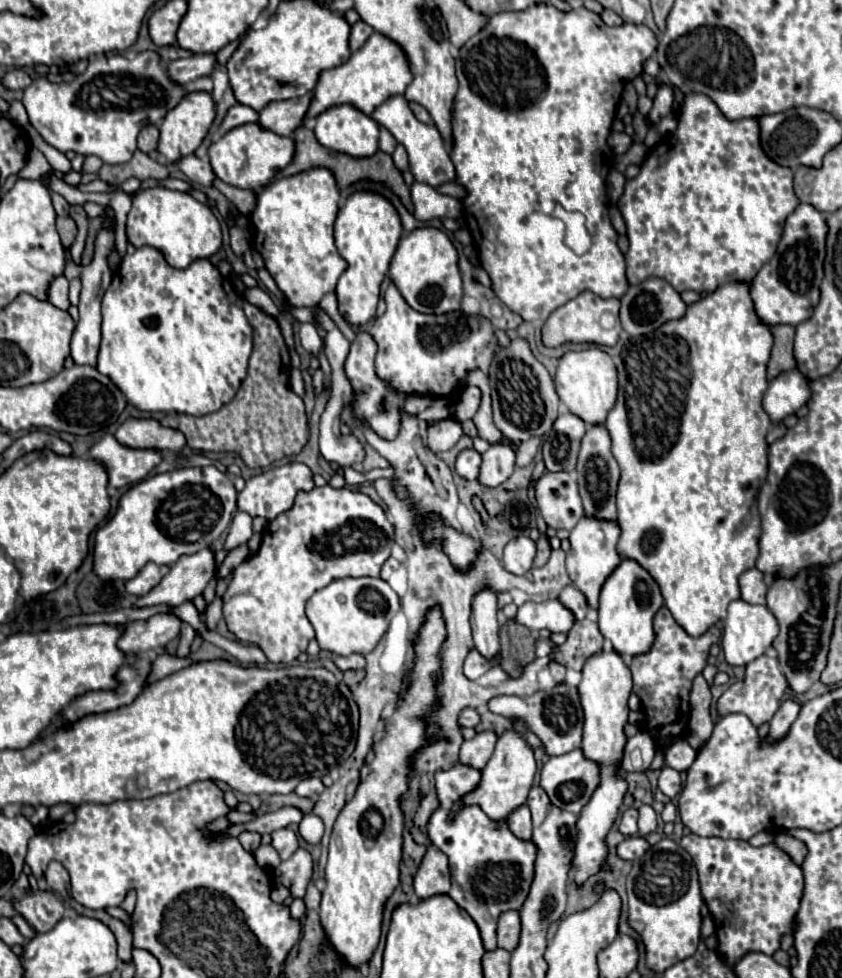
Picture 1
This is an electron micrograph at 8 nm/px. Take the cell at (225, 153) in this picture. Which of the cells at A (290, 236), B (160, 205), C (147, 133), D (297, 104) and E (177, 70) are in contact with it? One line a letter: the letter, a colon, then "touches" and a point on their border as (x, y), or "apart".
A: touches (264, 185)
B: apart
C: apart
D: touches (271, 130)
E: apart

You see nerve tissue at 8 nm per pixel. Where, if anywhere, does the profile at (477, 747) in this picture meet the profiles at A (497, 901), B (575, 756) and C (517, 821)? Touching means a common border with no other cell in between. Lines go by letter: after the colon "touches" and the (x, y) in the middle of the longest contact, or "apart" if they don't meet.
A: touches (468, 765)
B: apart
C: apart

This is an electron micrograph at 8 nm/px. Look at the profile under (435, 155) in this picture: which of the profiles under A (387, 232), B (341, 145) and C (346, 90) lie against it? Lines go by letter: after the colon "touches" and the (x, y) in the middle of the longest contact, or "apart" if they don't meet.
A: apart
B: touches (374, 120)
C: touches (385, 101)

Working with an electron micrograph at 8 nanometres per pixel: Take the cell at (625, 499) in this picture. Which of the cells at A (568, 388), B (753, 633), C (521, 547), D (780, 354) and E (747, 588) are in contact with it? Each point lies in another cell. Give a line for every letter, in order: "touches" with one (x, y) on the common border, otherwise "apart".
A: touches (617, 391)
B: touches (727, 608)
C: apart
D: touches (770, 353)
E: touches (738, 580)

